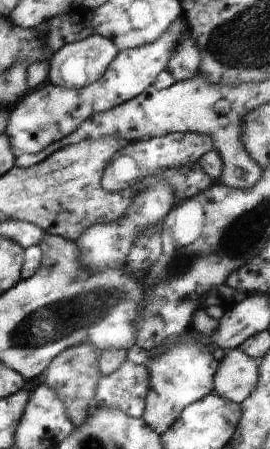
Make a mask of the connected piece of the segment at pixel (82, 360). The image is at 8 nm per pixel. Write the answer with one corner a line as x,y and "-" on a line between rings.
79,344
68,348
52,360
51,366
45,371
45,383
51,389
55,389
60,400
66,405
68,416
75,424
82,421
88,414
91,400
96,396
99,386
99,364
97,364
97,349
92,344

